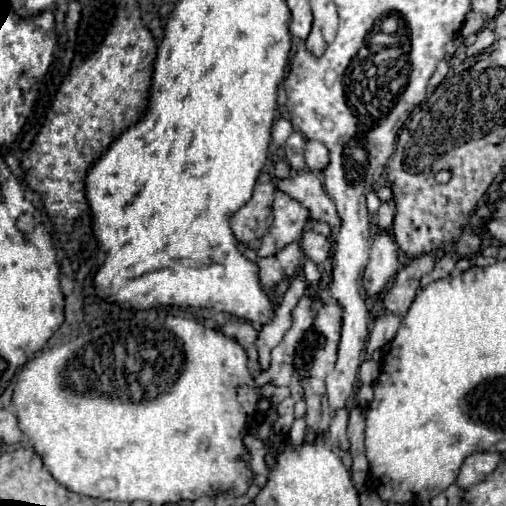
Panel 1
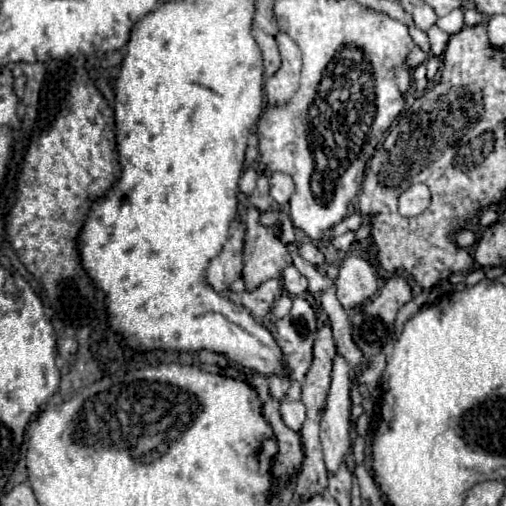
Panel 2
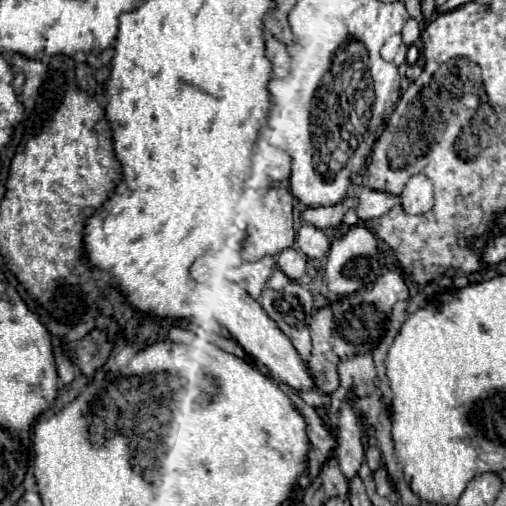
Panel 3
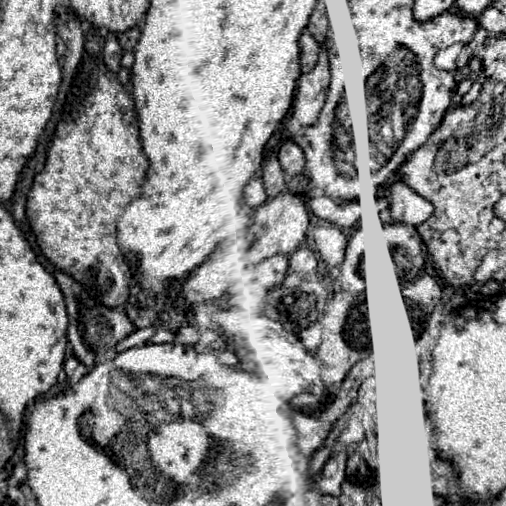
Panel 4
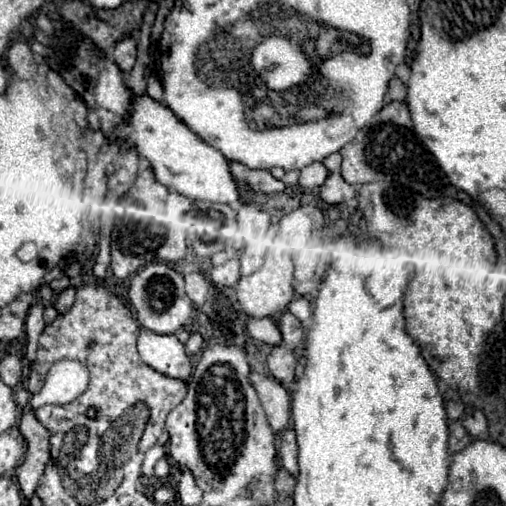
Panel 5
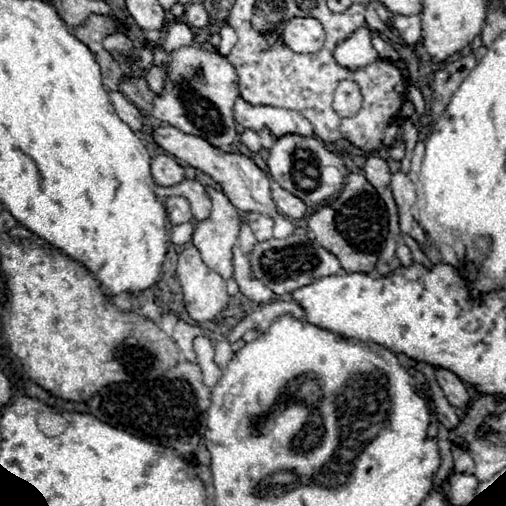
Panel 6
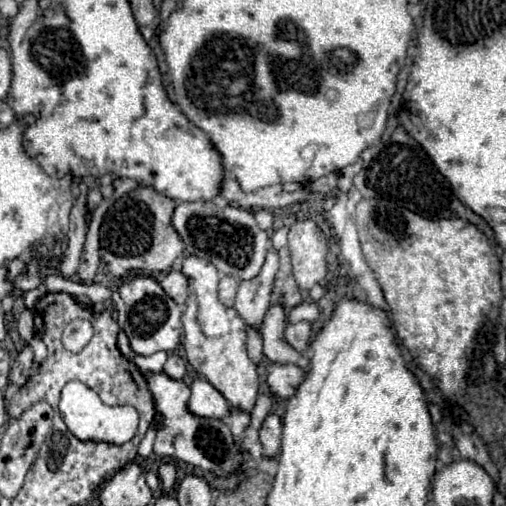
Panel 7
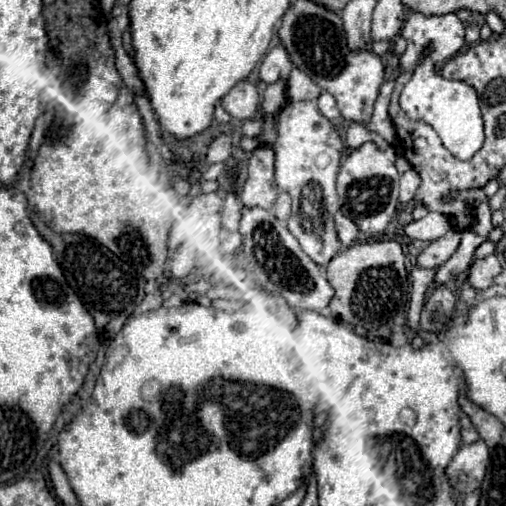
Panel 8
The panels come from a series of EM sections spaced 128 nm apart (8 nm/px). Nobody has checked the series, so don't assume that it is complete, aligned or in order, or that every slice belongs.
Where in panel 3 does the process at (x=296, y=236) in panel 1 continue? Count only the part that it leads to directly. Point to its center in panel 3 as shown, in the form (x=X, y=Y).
(x=268, y=227)

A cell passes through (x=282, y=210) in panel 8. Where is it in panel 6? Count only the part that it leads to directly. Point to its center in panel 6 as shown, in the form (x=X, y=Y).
(x=261, y=226)

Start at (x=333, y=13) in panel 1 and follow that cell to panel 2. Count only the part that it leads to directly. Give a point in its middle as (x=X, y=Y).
(x=279, y=89)

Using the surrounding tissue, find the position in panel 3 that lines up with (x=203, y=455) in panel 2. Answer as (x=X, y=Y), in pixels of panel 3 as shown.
(x=200, y=443)

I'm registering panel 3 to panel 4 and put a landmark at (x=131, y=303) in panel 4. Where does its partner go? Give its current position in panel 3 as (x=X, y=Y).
(x=118, y=308)

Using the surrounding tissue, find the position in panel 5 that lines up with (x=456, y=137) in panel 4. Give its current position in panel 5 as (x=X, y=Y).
(x=142, y=427)

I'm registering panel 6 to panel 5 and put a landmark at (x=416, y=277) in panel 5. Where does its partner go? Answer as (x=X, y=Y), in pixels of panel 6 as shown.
(x=91, y=309)

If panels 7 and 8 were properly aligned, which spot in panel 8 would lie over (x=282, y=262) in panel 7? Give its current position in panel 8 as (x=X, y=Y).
(x=231, y=225)

